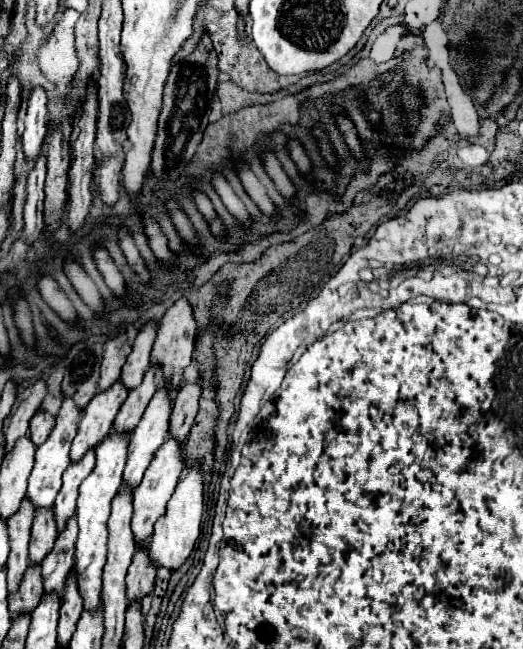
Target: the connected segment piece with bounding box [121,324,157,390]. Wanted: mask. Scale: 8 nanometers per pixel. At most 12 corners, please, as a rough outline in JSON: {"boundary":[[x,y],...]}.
{"boundary":[[145,326],[123,366],[121,384],[141,384],[155,342],[155,326]]}

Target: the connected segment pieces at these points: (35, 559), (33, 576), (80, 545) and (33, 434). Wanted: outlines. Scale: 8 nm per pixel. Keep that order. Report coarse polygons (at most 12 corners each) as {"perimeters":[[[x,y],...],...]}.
{"perimeters":[[[53,510],[33,520],[29,564],[39,564],[57,540]],[[29,566],[9,596],[11,620],[31,614],[43,596],[41,566]],[[109,434],[79,486],[75,578],[83,610],[101,604],[107,518],[129,434]],[[35,414],[29,438],[35,446],[43,444],[55,426],[55,416]]]}

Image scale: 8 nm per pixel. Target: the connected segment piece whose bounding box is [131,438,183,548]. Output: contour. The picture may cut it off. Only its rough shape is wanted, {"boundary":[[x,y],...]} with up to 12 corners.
{"boundary":[[167,438],[133,492],[131,530],[145,548],[183,472]]}

